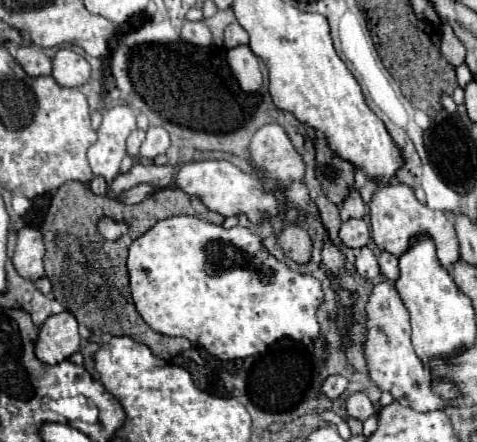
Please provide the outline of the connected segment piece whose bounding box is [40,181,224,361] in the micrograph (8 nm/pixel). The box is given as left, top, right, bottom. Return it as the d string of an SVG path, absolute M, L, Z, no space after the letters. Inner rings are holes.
M70 181L62 185L50 203L50 209L42 223L42 235L46 243L44 269L46 277L52 281L52 291L56 301L70 311L80 325L88 327L92 333L110 333L110 335L128 335L140 343L146 343L154 355L160 359L172 359L176 353L190 349L192 343L186 337L168 337L150 329L144 319L138 315L132 300L129 275L126 267L126 255L130 243L148 231L156 221L168 219L174 215L196 215L208 223L222 225L224 217L206 209L198 197L184 193L178 187L158 189L148 199L136 205L126 205L112 197L94 195L82 183ZM102 217L110 217L116 221L126 221L128 231L116 241L108 241L100 235L96 223ZM162 341L162 343L160 343ZM162 345L162 347L160 347Z

